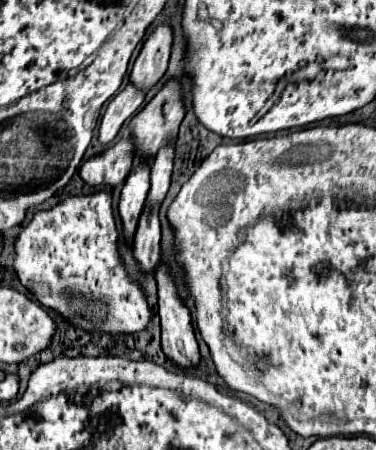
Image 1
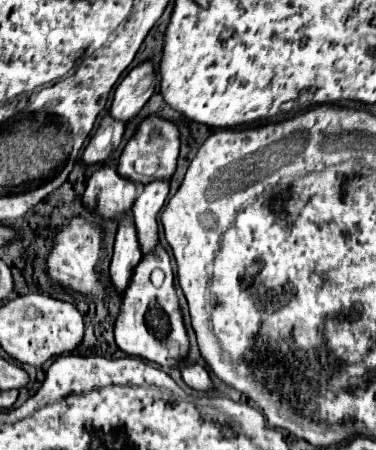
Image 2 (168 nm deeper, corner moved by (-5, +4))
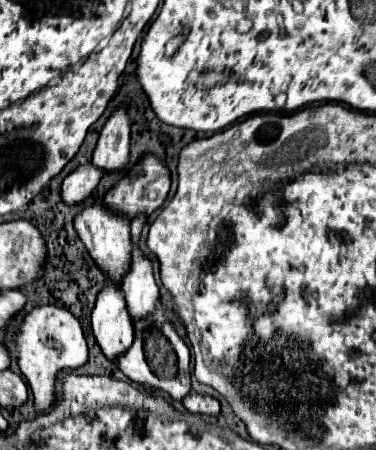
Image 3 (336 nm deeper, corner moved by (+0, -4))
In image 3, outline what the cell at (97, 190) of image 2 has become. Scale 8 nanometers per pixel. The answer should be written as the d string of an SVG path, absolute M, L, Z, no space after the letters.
M103 204L85 206L81 214L75 218L75 230L79 232L79 238L83 240L85 248L89 250L95 264L101 268L101 272L107 276L109 282L121 284L123 272L127 272L127 264L131 264L131 234L129 234L129 220L121 214L109 212Z

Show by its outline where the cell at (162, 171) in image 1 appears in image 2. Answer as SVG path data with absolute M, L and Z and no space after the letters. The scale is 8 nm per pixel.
M154 180L144 186L144 192L136 198L132 206L138 242L142 252L152 252L158 238L158 212L162 210L170 190L170 180Z

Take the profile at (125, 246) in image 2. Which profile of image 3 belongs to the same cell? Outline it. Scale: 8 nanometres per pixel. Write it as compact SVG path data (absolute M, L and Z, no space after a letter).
M107 284L103 288L93 308L91 326L95 340L107 360L115 362L115 356L121 356L123 350L131 346L133 324L119 286Z

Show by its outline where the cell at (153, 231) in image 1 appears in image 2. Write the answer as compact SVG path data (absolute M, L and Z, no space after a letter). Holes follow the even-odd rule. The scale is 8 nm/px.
M160 244L152 252L144 254L140 264L136 266L136 270L130 278L130 284L124 292L120 316L114 326L114 336L116 336L116 344L122 352L126 352L130 356L146 358L150 362L156 362L162 368L178 364L188 354L188 336L186 336L186 328L184 328L182 314L178 308L176 292L174 292L174 276L172 276L172 268L170 268L170 258ZM156 268L160 268L166 274L160 288L156 288L150 282L150 274Z

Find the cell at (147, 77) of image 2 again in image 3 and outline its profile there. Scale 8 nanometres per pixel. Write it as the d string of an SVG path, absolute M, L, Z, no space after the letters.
M117 108L101 130L97 148L93 152L93 166L107 174L119 172L129 162L129 116L127 108Z

